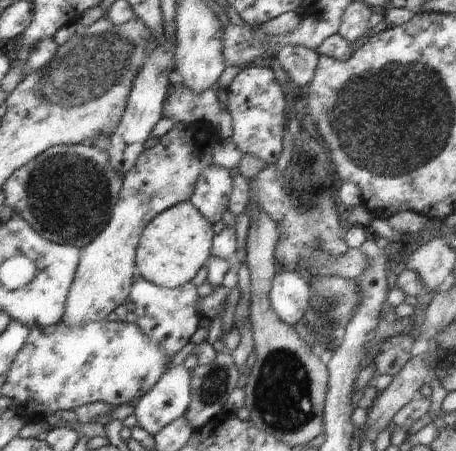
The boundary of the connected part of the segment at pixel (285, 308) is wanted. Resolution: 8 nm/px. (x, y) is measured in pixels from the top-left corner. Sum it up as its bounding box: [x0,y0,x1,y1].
[269,270,310,326]

